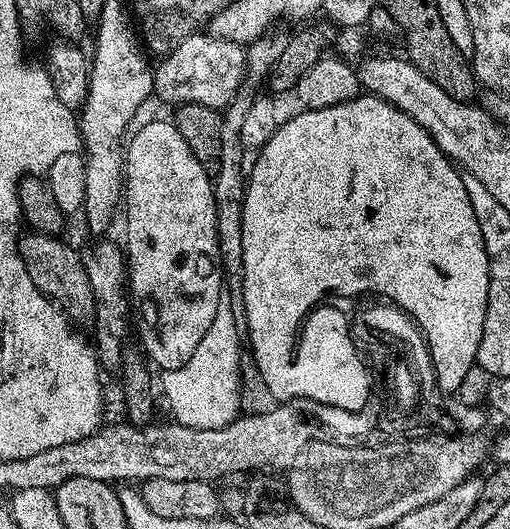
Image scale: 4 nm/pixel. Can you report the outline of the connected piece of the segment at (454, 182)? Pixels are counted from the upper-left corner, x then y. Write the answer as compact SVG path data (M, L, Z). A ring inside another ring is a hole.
M361 92L357 97L346 100L346 102L337 103L331 107L319 108L318 110L302 109L302 114L297 114L294 118L289 118L278 125L277 130L270 136L261 147L259 147L258 159L254 171L247 178L245 188L245 203L243 204L243 302L245 304L245 325L244 329L249 330L249 340L247 336L247 346L253 349L253 362L257 365L257 374L261 377L262 387L268 390L285 390L285 374L277 374L277 382L273 382L275 378L275 370L277 370L277 354L275 354L275 338L277 338L277 330L279 330L279 320L281 320L281 312L285 312L285 308L293 308L295 316L301 316L301 310L307 309L309 302L315 301L317 294L325 294L327 288L339 288L342 292L355 292L359 288L379 288L384 293L392 293L407 304L408 310L413 310L416 318L421 318L421 326L427 327L429 333L429 342L435 343L435 356L431 361L431 374L434 379L441 378L436 381L437 386L441 390L445 390L450 386L451 391L457 392L460 384L463 383L465 370L475 365L477 361L477 353L479 352L479 340L483 340L483 320L487 316L487 288L489 287L489 261L487 260L487 248L483 248L483 232L479 232L479 220L475 220L475 208L471 208L471 196L467 196L467 188L462 171L458 169L455 162L448 155L444 154L439 148L439 144L430 134L423 129L415 120L411 120L411 116L407 116L398 106L391 105L387 100L378 98L376 94Z

